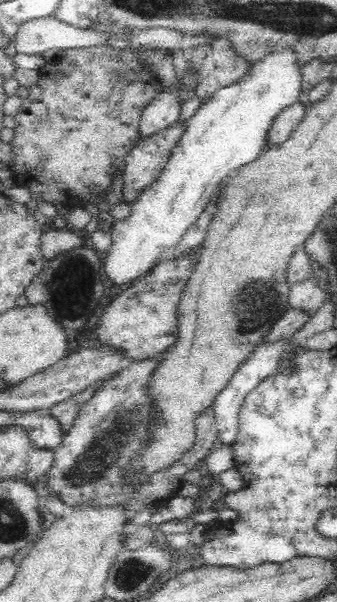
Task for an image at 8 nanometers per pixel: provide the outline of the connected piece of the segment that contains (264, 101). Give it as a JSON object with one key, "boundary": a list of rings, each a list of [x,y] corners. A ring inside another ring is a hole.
{"boundary":[[[293,44],[272,46],[264,56],[250,62],[248,72],[244,72],[237,82],[216,90],[200,104],[194,116],[182,122],[180,141],[172,148],[172,153],[156,181],[149,184],[131,206],[130,216],[125,221],[116,221],[113,229],[113,243],[104,256],[106,274],[115,284],[140,279],[158,263],[165,250],[169,250],[182,238],[182,234],[196,223],[203,214],[205,204],[212,192],[218,188],[220,180],[233,174],[238,168],[254,162],[269,145],[269,132],[276,120],[288,106],[299,102],[302,89],[302,65],[299,52]]]}

